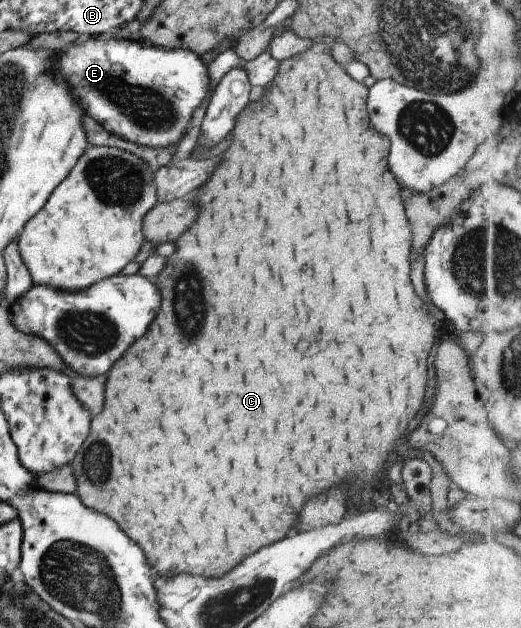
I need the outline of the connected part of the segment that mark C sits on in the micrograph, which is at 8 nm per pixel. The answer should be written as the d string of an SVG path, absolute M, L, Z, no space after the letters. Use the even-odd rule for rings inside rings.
M314 40L302 54L279 61L278 74L268 92L258 102L248 103L240 112L236 126L230 132L228 150L222 154L214 174L202 186L202 194L196 198L196 204L200 206L196 222L178 238L178 242L174 242L176 254L167 256L166 268L156 277L162 296L158 316L150 324L146 336L130 346L122 360L118 360L108 372L104 410L92 420L90 434L71 462L80 500L87 507L114 518L118 526L122 526L122 532L144 550L152 570L167 579L180 572L200 574L206 578L222 576L252 552L284 538L308 498L342 482L350 488L360 488L372 482L374 476L380 476L382 464L388 460L394 444L402 438L408 422L420 410L424 400L428 382L426 358L434 346L436 328L410 282L408 256L412 234L404 216L398 184L386 168L390 139L386 140L387 136L370 128L366 112L368 88L352 80L332 58L330 50L330 42ZM206 320L210 324L216 322L214 330L218 330L216 336L210 336L210 342L206 342ZM200 346L210 352L214 352L214 348L216 352L222 350L224 360L220 360L220 364L198 364Z

